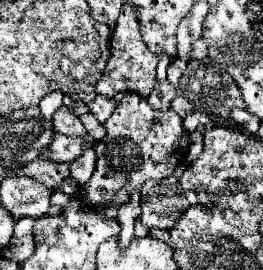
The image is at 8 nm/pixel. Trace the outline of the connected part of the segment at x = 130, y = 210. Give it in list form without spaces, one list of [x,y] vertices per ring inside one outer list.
[[[130,92],[122,98],[112,116],[104,122],[104,128],[106,136],[94,146],[98,156],[96,170],[92,178],[84,186],[80,186],[80,196],[92,208],[106,210],[112,206],[112,194],[118,194],[118,190],[126,190],[130,194],[130,200],[116,208],[116,218],[120,224],[118,246],[128,248],[130,240],[134,238],[134,220],[140,216],[142,184],[148,180],[168,178],[174,172],[176,164],[182,162],[190,146],[190,136],[182,128],[182,118],[178,114],[174,114],[172,110],[160,112],[152,108],[148,100],[136,92]]]

